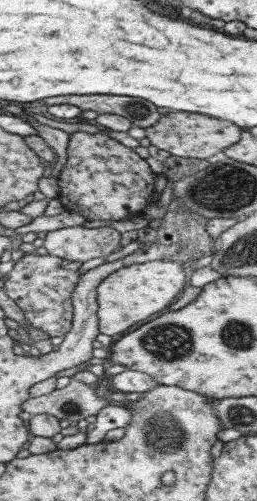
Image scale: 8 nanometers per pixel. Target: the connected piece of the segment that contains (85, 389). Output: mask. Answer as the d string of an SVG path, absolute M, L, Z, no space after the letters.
M72 377L66 387L24 401L22 411L32 415L45 413L76 423L81 419L92 421L100 409L110 404L109 399L98 397L94 388Z

